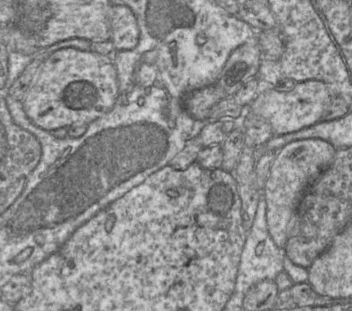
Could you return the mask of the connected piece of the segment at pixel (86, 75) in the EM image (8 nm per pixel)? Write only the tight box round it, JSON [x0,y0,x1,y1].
[23,48,118,131]

